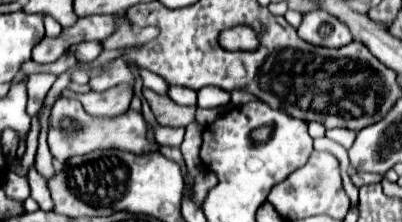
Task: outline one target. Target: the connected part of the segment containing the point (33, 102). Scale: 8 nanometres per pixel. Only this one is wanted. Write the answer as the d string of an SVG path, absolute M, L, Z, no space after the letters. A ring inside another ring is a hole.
M34 74L34 76L30 76L30 82L28 82L30 98L28 98L28 106L26 106L30 118L36 116L38 110L42 108L46 92L54 84L54 80L56 80L56 76L50 76L50 74Z

